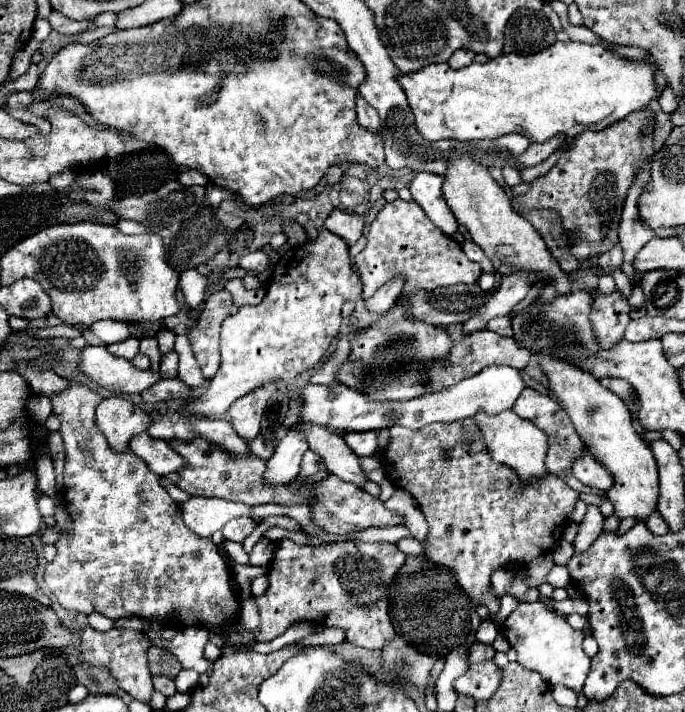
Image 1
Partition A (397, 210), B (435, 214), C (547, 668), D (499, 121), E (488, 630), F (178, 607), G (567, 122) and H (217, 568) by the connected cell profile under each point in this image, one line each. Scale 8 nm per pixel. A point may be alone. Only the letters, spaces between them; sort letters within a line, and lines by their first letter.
A
B
C
D G
E
F H

